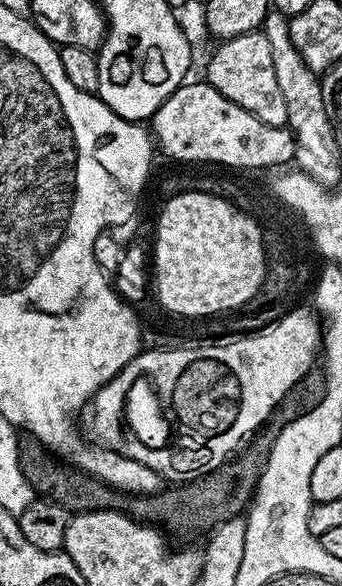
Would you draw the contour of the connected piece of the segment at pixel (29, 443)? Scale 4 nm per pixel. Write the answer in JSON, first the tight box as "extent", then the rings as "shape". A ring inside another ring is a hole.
{"extent":[18,371,325,533],"shape":[[[323,371],[308,372],[303,380],[297,382],[286,393],[282,402],[278,402],[278,406],[272,411],[270,424],[273,424],[273,428],[261,427],[235,455],[225,460],[213,472],[199,476],[196,480],[165,487],[161,491],[153,492],[151,496],[121,495],[111,484],[94,478],[90,473],[82,471],[49,452],[42,442],[36,440],[35,436],[24,434],[19,437],[18,462],[22,466],[22,474],[26,482],[30,482],[33,493],[37,497],[57,503],[71,514],[98,510],[121,511],[127,512],[134,520],[153,526],[163,526],[165,529],[170,528],[174,532],[205,531],[204,533],[207,533],[217,524],[237,519],[251,505],[259,479],[262,478],[263,470],[270,458],[277,430],[311,411],[313,405],[321,399],[324,386],[325,373]]]}

